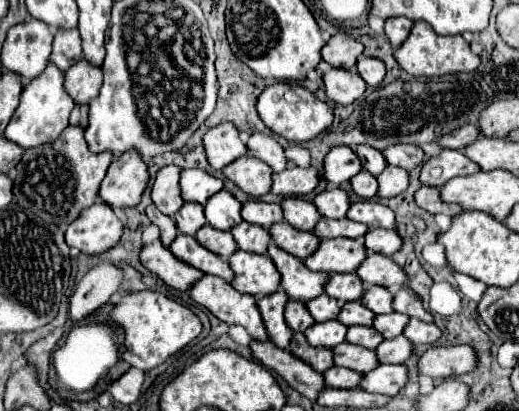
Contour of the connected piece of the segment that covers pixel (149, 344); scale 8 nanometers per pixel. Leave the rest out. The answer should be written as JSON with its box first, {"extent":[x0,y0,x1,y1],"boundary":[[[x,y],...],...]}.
{"extent":[110,290,202,370],"boundary":[[[154,290],[130,292],[122,302],[114,306],[110,318],[112,322],[120,324],[126,334],[126,340],[124,340],[126,350],[122,358],[130,366],[140,368],[140,370],[152,370],[160,366],[168,356],[182,350],[188,342],[192,342],[202,332],[202,322],[190,308]]]}

